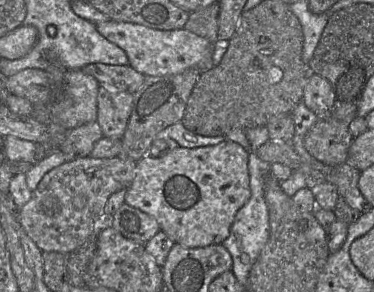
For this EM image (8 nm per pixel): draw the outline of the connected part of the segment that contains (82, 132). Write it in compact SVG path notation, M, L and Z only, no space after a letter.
M97 121L86 123L67 131L67 135L59 147L65 156L65 162L87 157L94 144L103 137Z

